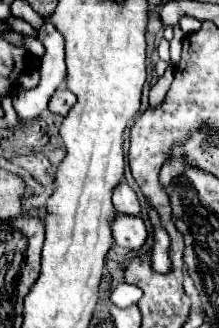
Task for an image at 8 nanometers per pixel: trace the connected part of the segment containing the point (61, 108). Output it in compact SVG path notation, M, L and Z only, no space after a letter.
M56 89L50 103L48 103L48 109L52 113L58 113L58 115L66 115L76 103L76 95L68 89Z

